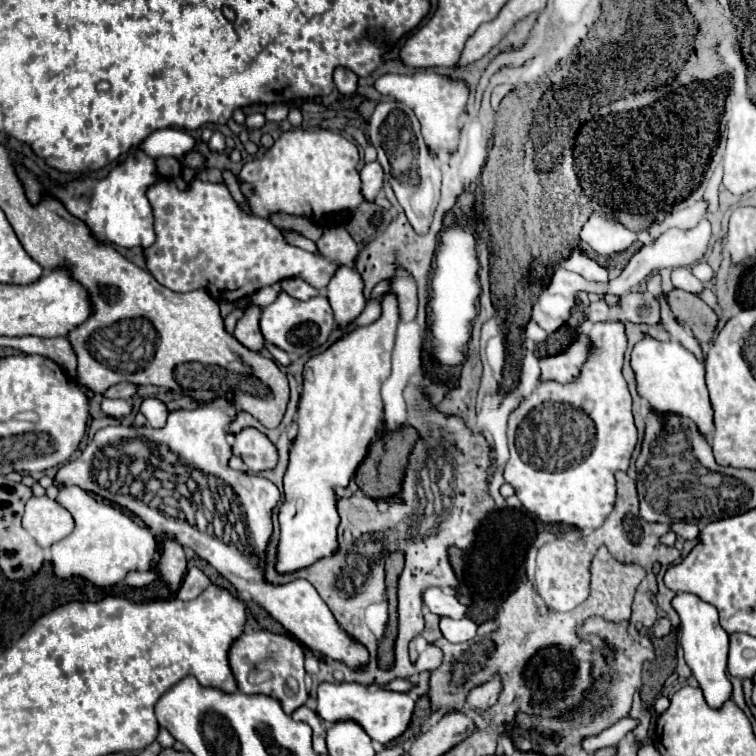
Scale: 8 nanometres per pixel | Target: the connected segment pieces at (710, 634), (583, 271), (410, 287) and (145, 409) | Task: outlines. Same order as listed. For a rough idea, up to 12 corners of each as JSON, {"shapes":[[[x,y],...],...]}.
{"shapes":[[[678,594],[684,658],[706,704],[732,698],[718,610]],[[578,248],[562,262],[586,280],[608,282],[608,270]],[[396,268],[384,294],[398,298],[402,322],[414,320],[418,306],[416,280]],[[146,398],[140,412],[152,428],[166,424],[168,410],[160,400]]]}

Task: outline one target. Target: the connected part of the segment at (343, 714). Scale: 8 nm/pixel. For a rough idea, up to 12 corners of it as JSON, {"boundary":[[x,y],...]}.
{"boundary":[[320,684],[316,712],[352,720],[386,746],[406,732],[414,700],[366,684]]}

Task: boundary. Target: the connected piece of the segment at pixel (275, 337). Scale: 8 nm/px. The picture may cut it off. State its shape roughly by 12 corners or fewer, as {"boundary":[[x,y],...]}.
{"boundary":[[280,292],[262,310],[268,342],[292,356],[334,330],[330,302]]}

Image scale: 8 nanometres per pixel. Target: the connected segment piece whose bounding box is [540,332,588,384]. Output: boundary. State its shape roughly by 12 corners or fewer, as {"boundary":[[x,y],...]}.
{"boundary":[[578,332],[564,352],[540,360],[542,380],[574,380],[588,352]]}

